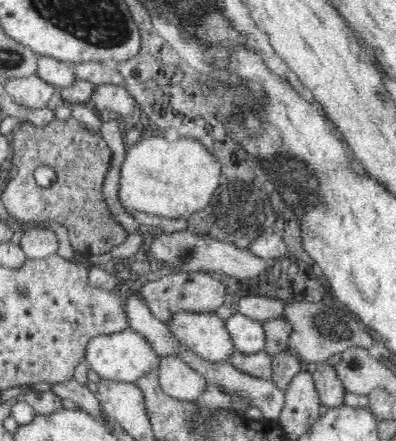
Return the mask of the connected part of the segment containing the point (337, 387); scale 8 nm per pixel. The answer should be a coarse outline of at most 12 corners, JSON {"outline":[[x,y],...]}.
{"outline":[[325,362],[311,373],[319,403],[344,404],[345,389]]}

